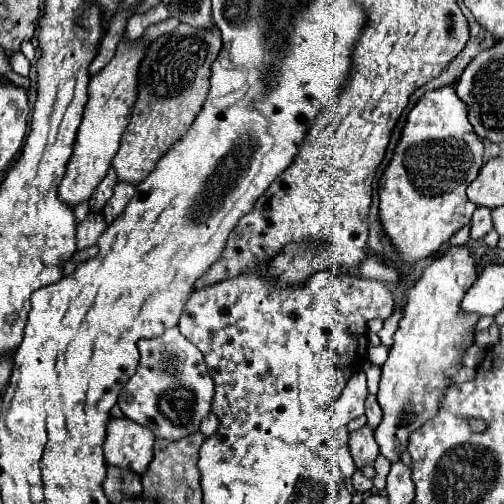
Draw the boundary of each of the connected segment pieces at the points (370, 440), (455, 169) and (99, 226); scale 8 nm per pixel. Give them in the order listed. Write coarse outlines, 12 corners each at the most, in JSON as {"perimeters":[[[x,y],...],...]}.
{"perimeters":[[[366,424],[350,432],[356,468],[374,464],[378,444]],[[454,84],[410,110],[378,196],[402,262],[476,210],[482,138]],[[88,214],[78,226],[78,250],[96,246],[106,230],[102,214]]]}

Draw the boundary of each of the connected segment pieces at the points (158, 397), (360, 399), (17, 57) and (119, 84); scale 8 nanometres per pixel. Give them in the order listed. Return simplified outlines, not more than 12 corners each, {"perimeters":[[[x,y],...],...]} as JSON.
{"perimeters":[[[170,328],[140,340],[122,414],[178,442],[210,414],[204,356]],[[356,372],[342,396],[334,414],[342,424],[364,414],[368,396],[366,374]],[[22,52],[10,58],[10,66],[20,76],[30,74],[30,62]],[[120,44],[90,78],[58,198],[92,198],[118,152],[144,48]]]}

